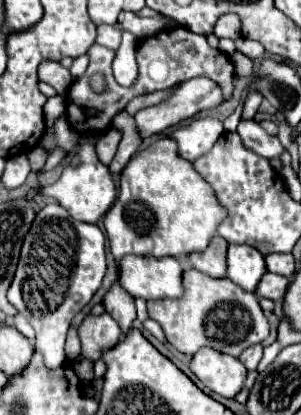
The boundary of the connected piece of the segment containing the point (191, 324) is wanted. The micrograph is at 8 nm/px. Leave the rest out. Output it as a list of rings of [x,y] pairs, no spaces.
[[[196,269],[182,273],[184,295],[180,299],[146,301],[148,317],[158,321],[170,345],[180,353],[194,355],[200,347],[212,347],[220,353],[238,357],[240,351],[268,337],[268,321],[254,293],[244,291],[230,279],[214,279]]]

